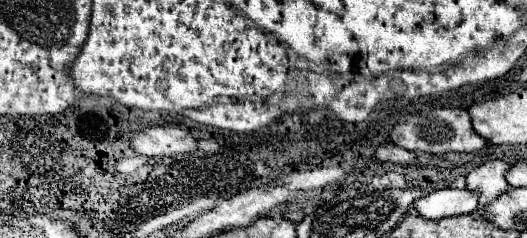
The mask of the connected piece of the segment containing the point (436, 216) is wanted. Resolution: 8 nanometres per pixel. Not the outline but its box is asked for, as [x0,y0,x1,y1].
[412,188,478,220]

